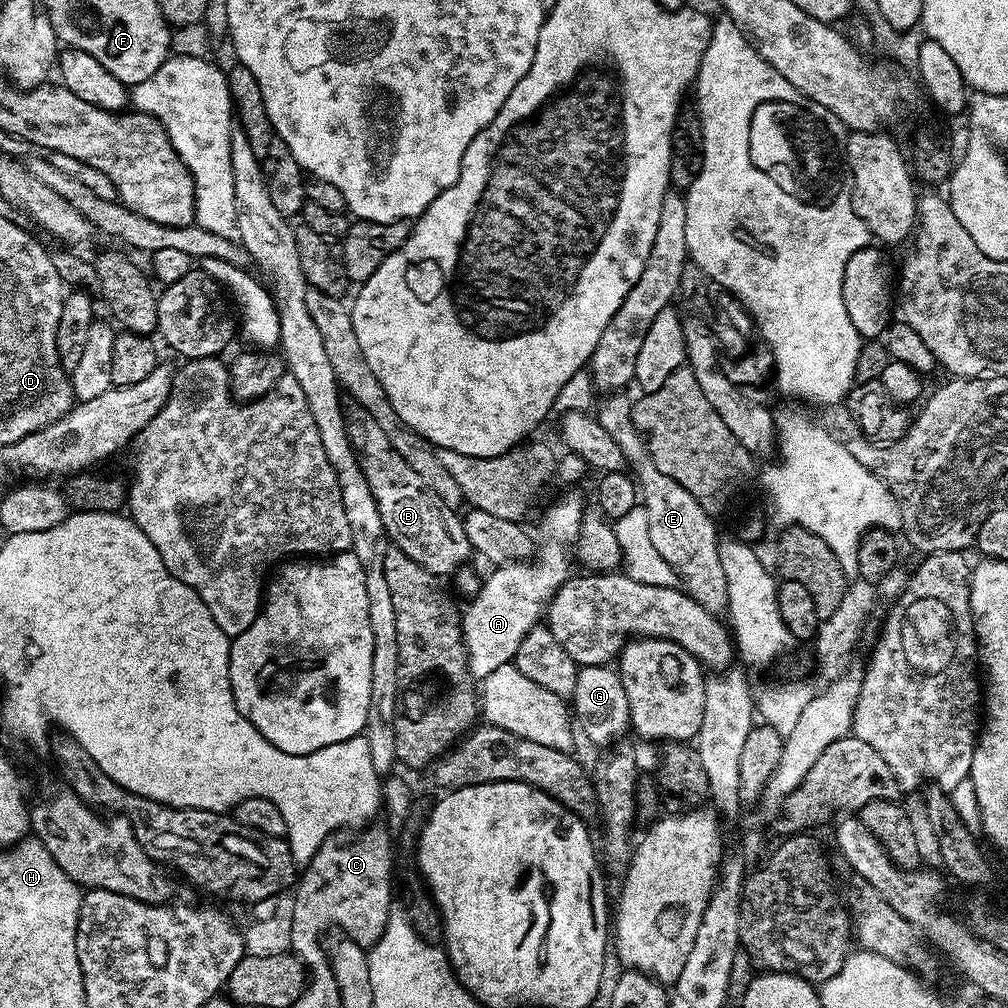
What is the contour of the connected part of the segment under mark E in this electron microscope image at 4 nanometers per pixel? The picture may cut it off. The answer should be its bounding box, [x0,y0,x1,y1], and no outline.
[594,391,728,614]

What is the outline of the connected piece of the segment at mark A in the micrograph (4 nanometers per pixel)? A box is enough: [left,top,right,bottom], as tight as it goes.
[461,493,586,680]

